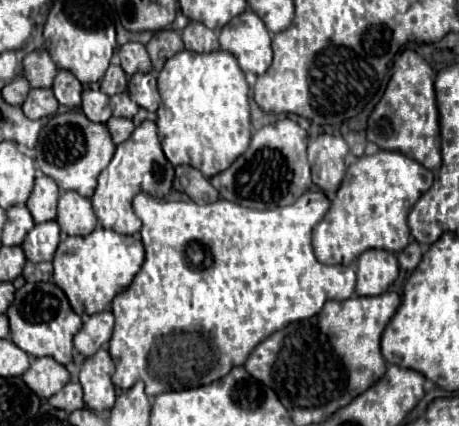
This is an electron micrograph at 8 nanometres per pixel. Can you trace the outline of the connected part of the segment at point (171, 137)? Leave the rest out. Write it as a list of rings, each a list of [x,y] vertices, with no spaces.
[[[225,50],[197,54],[197,52],[177,52],[171,56],[157,78],[161,106],[157,110],[157,128],[159,140],[167,160],[173,166],[189,164],[199,168],[207,178],[227,170],[249,146],[251,138],[251,120],[249,120],[249,86],[245,82],[245,74],[239,68],[235,56]]]

